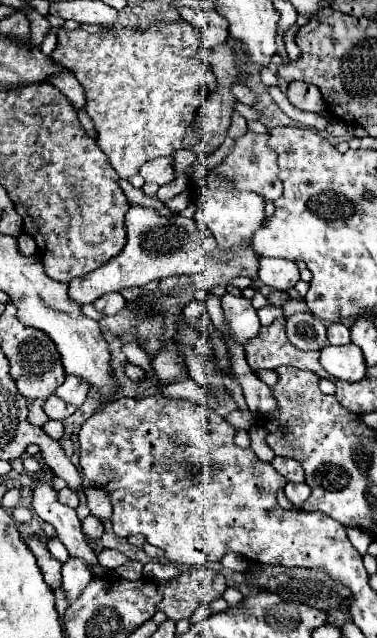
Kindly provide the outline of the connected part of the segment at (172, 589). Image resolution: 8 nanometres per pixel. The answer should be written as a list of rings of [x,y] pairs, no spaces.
[[[210,568],[182,572],[182,576],[160,582],[164,600],[158,604],[170,620],[190,618],[202,604],[210,604],[226,590],[226,578]]]

